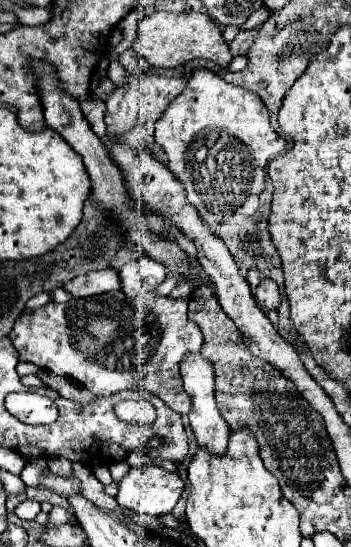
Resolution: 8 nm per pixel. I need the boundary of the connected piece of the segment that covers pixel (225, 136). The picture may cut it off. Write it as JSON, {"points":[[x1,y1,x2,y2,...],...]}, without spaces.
{"points":[[197,68,187,88,169,104,165,116,155,126,155,140,167,152,167,166,187,190,189,202,205,218,205,222,221,222,225,210,235,210,243,204,243,198,249,194,261,194,265,188,265,168,267,164,287,150,285,138,281,138,269,124,269,112,263,100,239,86,227,84,215,72]]}

